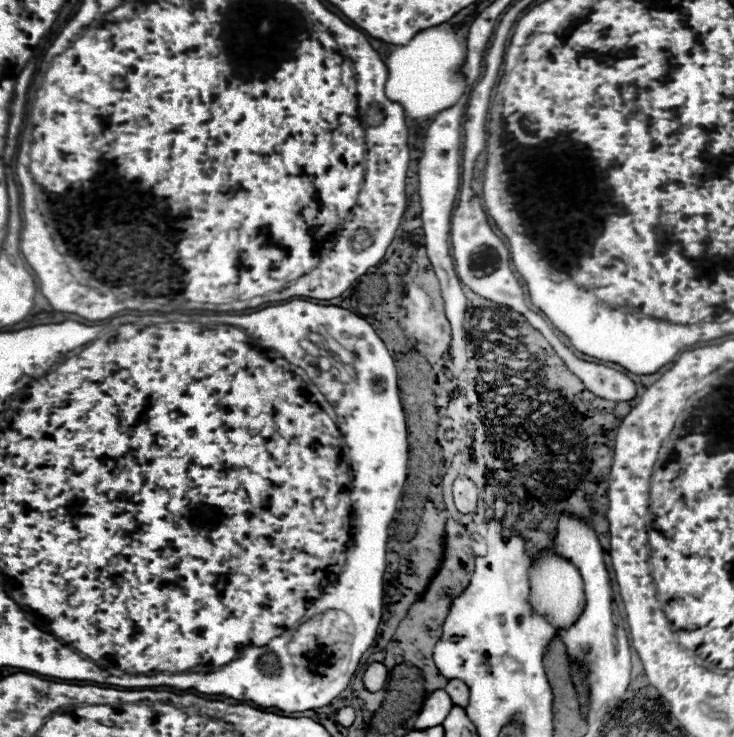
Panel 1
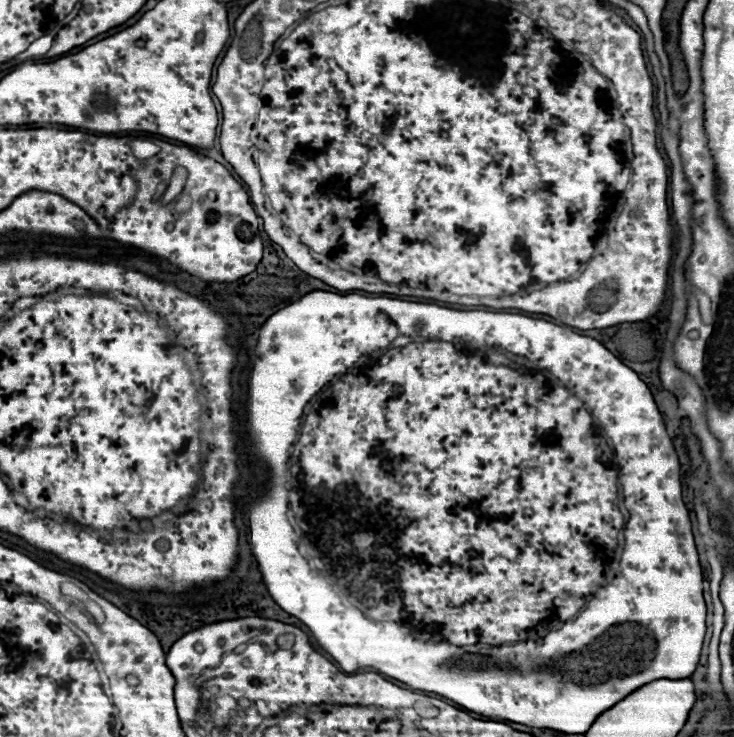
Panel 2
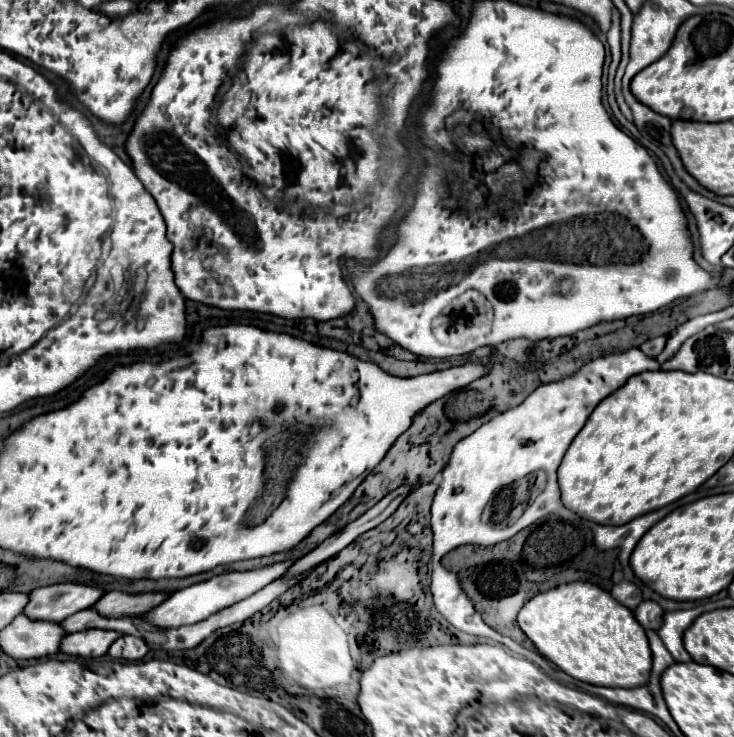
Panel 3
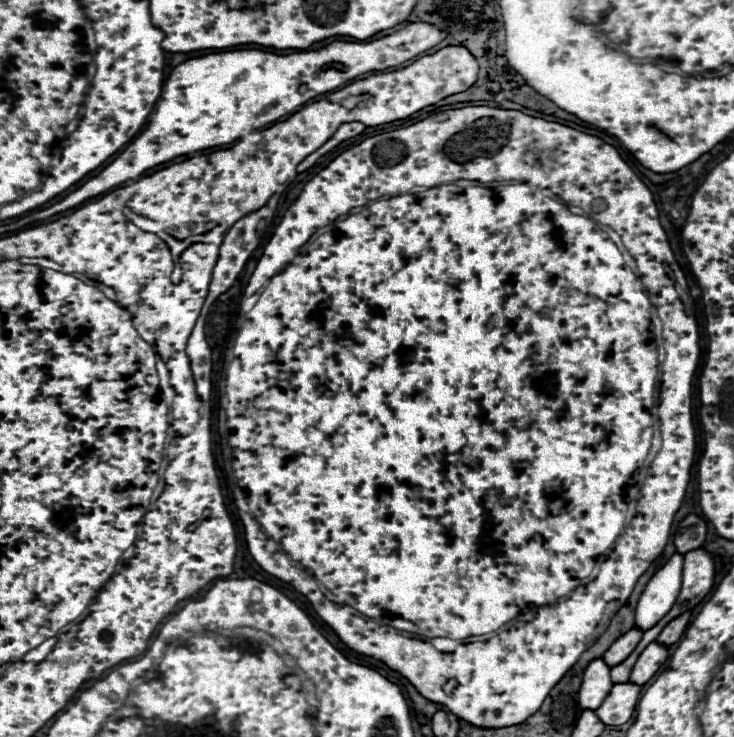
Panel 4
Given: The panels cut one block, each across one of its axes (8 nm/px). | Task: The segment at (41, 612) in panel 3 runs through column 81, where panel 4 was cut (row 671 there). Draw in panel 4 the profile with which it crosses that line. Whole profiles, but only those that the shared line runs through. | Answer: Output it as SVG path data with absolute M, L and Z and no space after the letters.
M602 658L592 660L592 664L588 664L588 668L584 670L582 686L578 692L578 704L582 708L596 710L604 702L610 690L612 690L610 668L604 664Z

